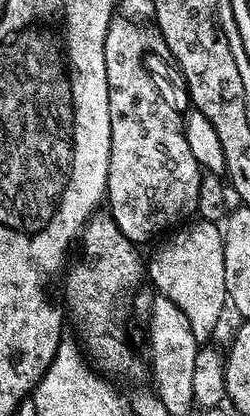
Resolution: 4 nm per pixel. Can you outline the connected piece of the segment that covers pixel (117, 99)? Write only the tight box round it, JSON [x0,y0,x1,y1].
[105,17,204,245]

